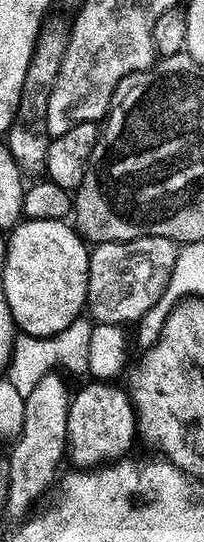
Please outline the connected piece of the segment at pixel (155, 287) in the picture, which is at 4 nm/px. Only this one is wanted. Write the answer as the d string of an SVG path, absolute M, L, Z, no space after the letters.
M157 237L94 244L90 254L88 312L93 312L96 320L106 325L128 326L138 322L163 295L175 267L178 248L176 241Z

